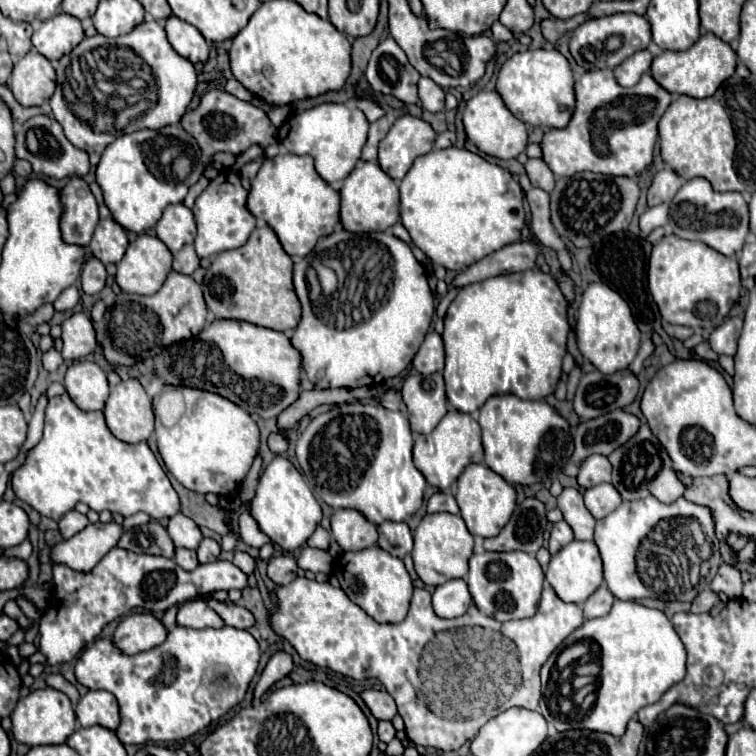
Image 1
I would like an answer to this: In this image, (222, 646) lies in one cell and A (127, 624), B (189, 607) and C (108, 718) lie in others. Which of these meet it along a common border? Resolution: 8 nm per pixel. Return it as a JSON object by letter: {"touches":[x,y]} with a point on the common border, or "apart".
{"A":{"touches":[138,652]},"B":{"touches":[200,628]},"C":{"touches":[117,702]}}

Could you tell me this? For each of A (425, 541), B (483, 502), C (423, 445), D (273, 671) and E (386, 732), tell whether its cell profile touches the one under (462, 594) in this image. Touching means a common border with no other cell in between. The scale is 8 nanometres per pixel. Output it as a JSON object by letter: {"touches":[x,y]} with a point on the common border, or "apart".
{"A":{"touches":[449,580]},"B":"apart","C":"apart","D":"apart","E":"apart"}

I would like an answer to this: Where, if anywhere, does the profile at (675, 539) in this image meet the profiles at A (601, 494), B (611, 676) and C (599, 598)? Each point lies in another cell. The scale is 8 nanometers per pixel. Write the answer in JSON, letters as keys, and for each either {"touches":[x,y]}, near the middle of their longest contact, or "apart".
{"A":{"touches":[611,511]},"B":{"touches":[631,600]},"C":{"touches":[610,590]}}

